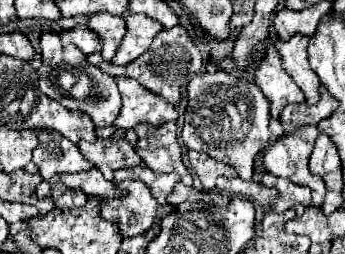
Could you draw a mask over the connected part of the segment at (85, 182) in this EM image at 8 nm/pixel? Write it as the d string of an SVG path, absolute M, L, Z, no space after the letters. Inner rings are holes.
M98 168L78 172L78 174L62 174L62 182L70 188L80 188L88 196L104 196L104 198L116 198L122 192L122 188L114 182L108 182Z

